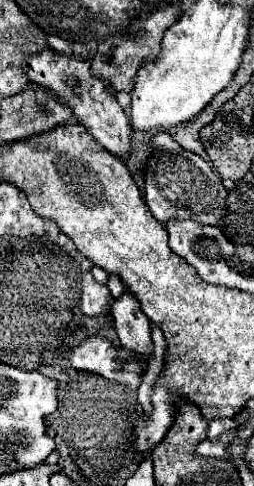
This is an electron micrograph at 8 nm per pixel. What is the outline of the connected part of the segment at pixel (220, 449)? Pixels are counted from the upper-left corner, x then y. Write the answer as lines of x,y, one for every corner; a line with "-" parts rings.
225,432
221,434
217,440
203,440
199,446
197,446
197,454
199,456
213,456
213,458
225,458
229,460
229,454
227,454
227,446
231,444
233,440
233,434

